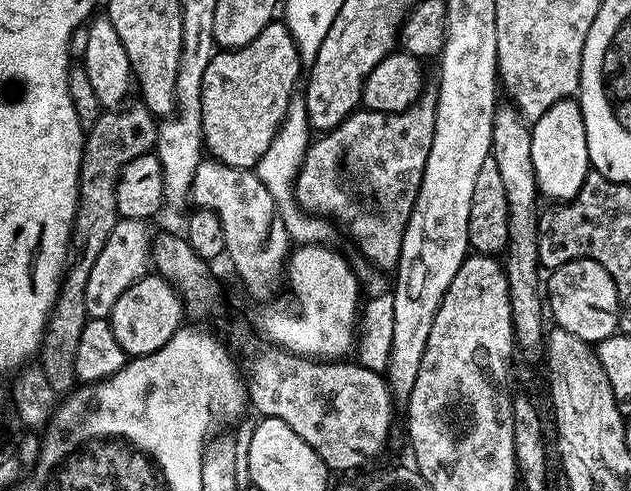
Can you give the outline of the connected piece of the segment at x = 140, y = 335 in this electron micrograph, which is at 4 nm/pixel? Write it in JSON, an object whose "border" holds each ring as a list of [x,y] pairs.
{"border":[[[146,273],[131,289],[126,289],[115,301],[115,309],[109,314],[111,333],[115,333],[115,341],[125,351],[126,356],[138,357],[155,353],[155,349],[163,349],[167,341],[186,322],[187,312],[181,295],[173,284],[162,275]]]}

